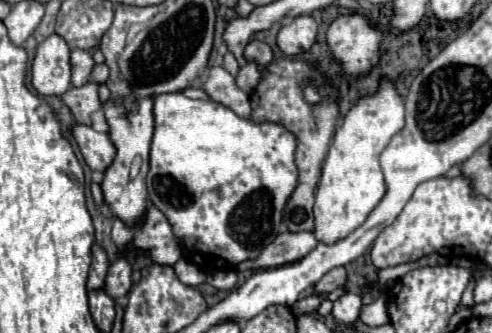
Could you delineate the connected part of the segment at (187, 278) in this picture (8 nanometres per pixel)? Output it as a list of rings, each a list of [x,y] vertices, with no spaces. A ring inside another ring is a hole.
[[[180,258],[180,260],[174,264],[174,272],[176,272],[178,280],[184,282],[184,284],[188,284],[188,286],[198,286],[198,284],[202,284],[202,282],[206,280],[206,274],[204,274],[200,268],[196,268],[196,266],[194,266],[190,260],[186,260],[186,258]]]

